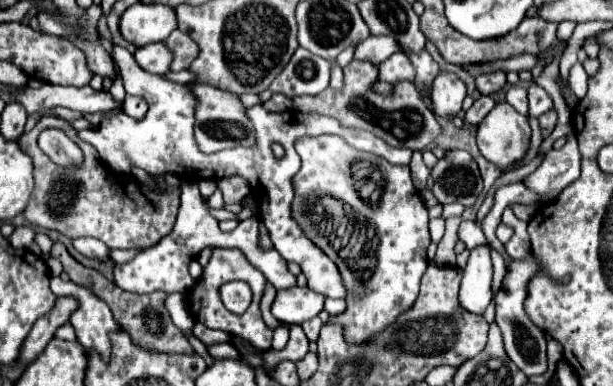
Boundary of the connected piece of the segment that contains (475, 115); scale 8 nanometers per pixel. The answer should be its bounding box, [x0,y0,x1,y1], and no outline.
[463,96,495,126]

